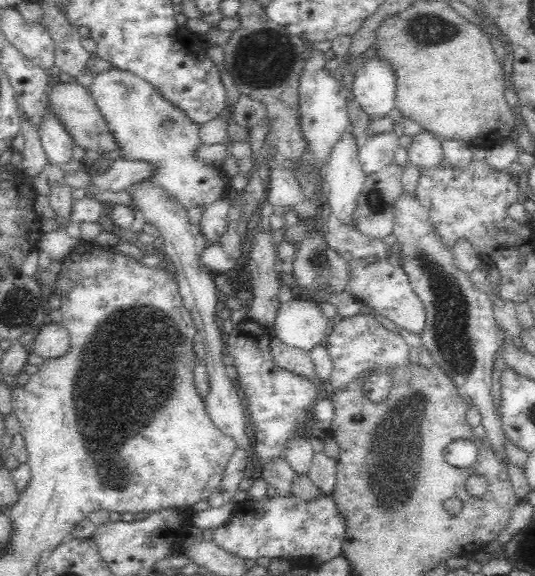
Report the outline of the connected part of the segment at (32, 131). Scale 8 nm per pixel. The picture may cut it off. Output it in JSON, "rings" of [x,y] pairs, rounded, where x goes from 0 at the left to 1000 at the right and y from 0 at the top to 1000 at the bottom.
{"rings":[[[39,205],[39,231],[47,234],[47,259],[41,269],[43,278],[32,290],[36,300],[47,307],[77,306],[92,283],[86,278],[73,233],[64,219],[49,212],[49,205]]]}

